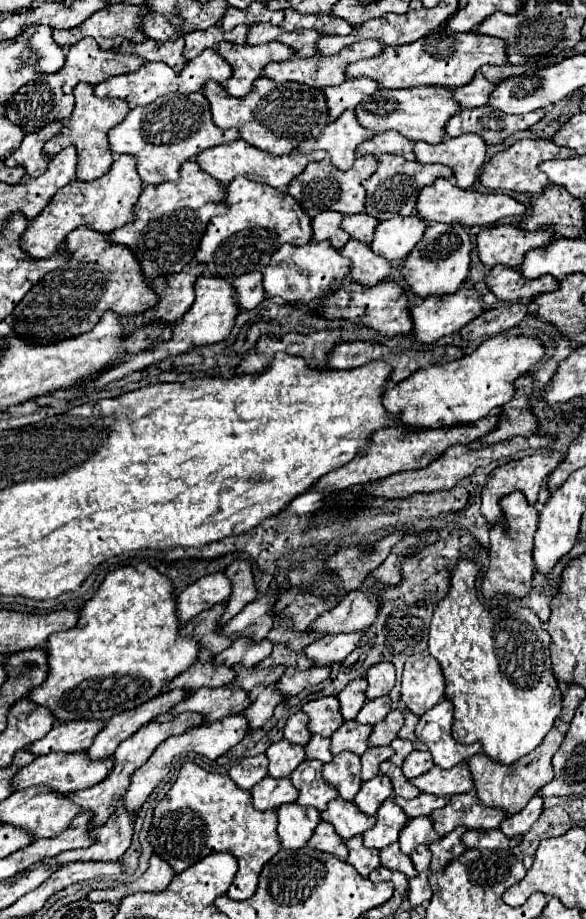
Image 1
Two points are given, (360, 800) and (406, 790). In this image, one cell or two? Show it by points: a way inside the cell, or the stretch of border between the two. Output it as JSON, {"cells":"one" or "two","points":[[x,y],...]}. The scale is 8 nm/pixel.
{"cells":"two","points":[[380,772],[383,775],[389,776],[389,779],[391,780],[394,789],[394,796]]}

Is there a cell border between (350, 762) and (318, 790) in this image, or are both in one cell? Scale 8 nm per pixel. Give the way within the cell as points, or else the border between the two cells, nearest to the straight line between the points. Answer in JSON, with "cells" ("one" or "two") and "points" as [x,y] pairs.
{"cells":"two","points":[[324,764],[322,766],[323,779],[329,785],[331,785],[331,787],[334,787],[337,790],[338,796]]}

